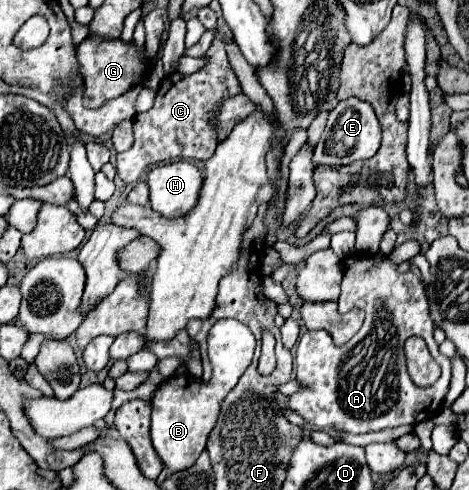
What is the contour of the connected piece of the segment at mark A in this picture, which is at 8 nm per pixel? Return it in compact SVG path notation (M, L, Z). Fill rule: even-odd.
M352 254L344 260L346 274L342 280L342 294L338 300L338 312L346 314L350 310L364 310L366 320L360 332L346 342L344 346L334 346L330 332L326 330L308 330L296 348L296 378L306 388L298 394L290 396L290 410L296 410L310 426L318 430L330 430L330 428L342 428L352 434L364 434L364 432L376 432L384 428L396 428L404 424L420 424L424 420L430 420L436 410L440 410L444 396L450 386L450 360L438 352L438 344L432 338L434 322L430 320L428 312L428 300L424 286L420 278L412 272L398 274L396 268L390 264L388 258L384 258L380 264L372 264L372 258L364 258L358 254ZM410 336L420 336L426 340L434 360L442 368L442 376L428 388L416 388L416 384L410 380L406 372L406 360L404 360L404 342Z

